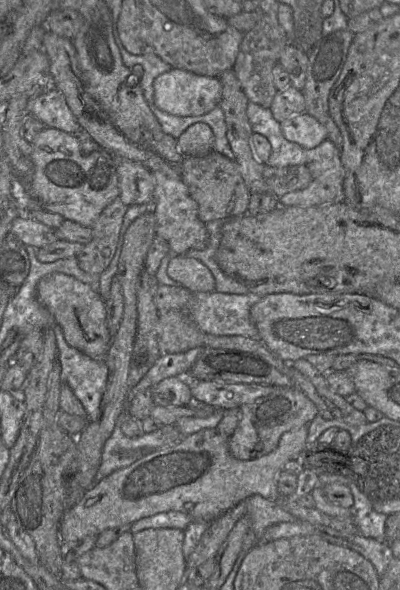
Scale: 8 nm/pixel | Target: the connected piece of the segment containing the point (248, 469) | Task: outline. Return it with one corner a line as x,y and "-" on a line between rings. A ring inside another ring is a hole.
308,425
286,432
274,451
248,461
233,457
229,450
229,438
219,434
216,429
206,429
183,437
177,444
153,451
130,466
96,481
75,505
64,512
59,527
61,542
66,548
87,536
98,536
106,530
131,525
160,513
179,511
193,518
193,522
184,530
183,553
187,558
212,521
253,495
279,503
297,520
327,526
343,535
359,533
352,519
338,519
316,508
289,504
279,493
276,477
287,462
300,461
307,445
307,435

